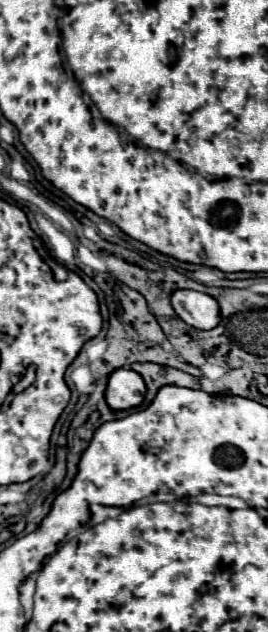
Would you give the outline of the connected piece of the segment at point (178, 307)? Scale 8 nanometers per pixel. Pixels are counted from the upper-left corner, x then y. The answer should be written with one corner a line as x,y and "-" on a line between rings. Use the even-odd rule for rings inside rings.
177,289
171,295
171,303
175,313
191,327
195,329
215,329
221,321
221,309
219,303
207,295
207,293
199,293
199,291
191,291
191,289

